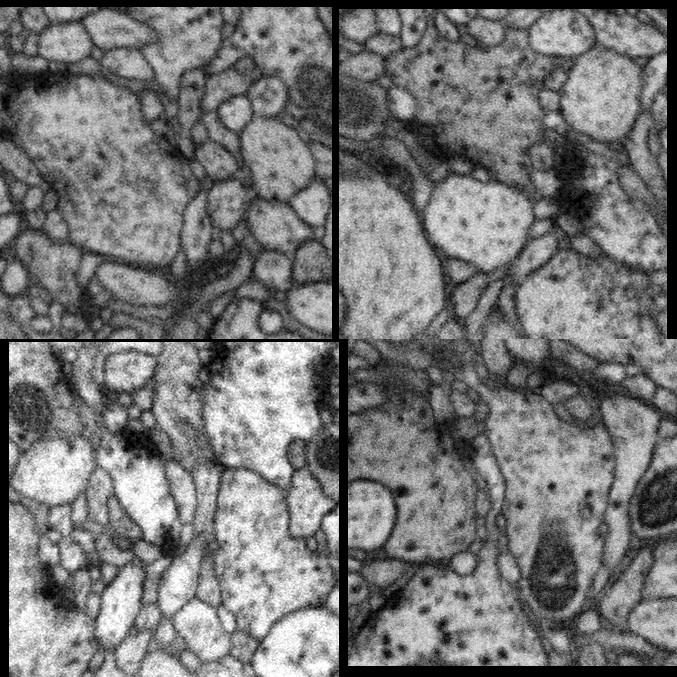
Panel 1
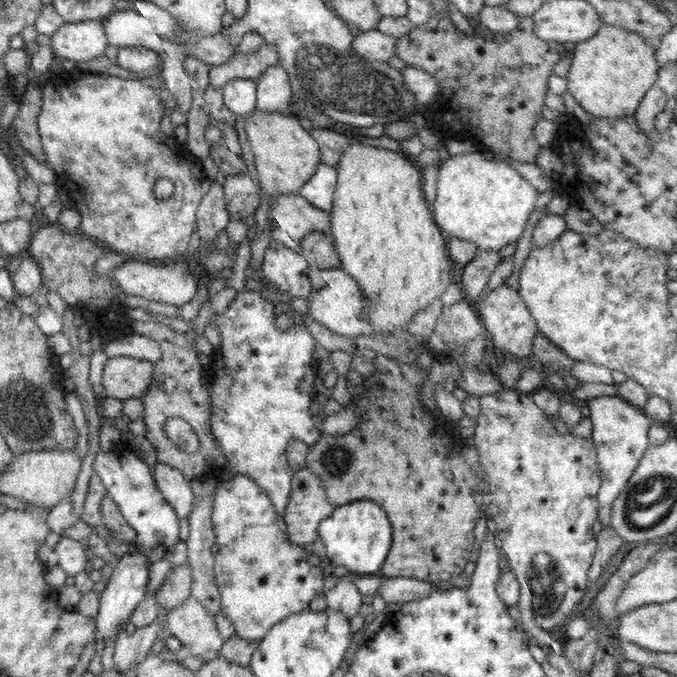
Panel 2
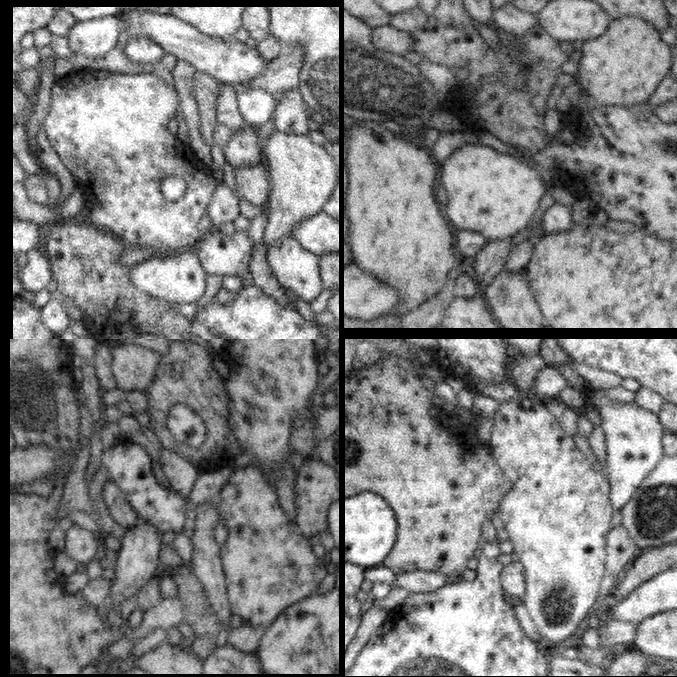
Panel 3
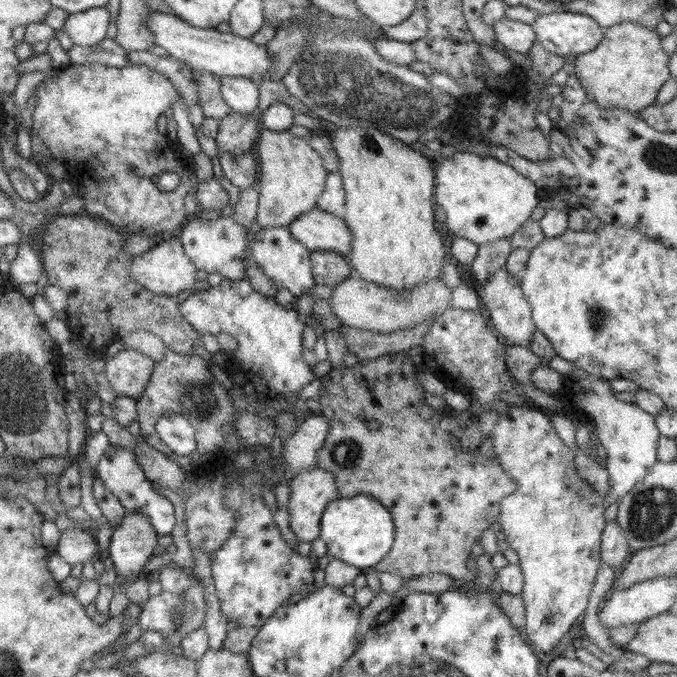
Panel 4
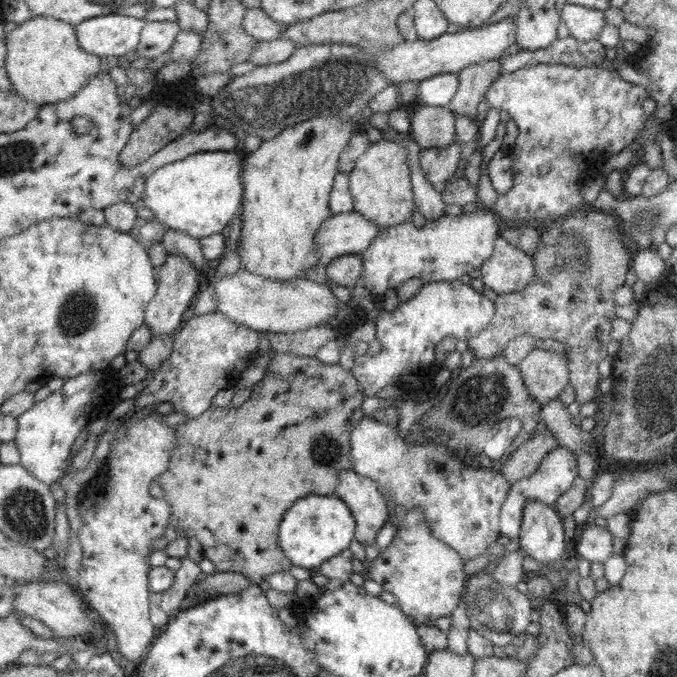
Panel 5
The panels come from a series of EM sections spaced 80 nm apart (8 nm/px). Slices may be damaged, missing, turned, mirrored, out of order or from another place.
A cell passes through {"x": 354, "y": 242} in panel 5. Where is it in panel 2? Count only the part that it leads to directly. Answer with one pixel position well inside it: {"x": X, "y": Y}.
{"x": 292, "y": 216}

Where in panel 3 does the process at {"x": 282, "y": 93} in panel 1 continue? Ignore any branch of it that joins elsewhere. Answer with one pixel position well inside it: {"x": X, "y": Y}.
{"x": 291, "y": 117}

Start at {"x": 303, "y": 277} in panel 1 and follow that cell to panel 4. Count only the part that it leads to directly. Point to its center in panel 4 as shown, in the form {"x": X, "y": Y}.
{"x": 330, "y": 268}

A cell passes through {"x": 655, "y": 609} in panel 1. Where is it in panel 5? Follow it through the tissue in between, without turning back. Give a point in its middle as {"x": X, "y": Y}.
{"x": 0, "y": 643}

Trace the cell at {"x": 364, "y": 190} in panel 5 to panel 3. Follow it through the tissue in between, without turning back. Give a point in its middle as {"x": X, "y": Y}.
{"x": 303, "y": 177}

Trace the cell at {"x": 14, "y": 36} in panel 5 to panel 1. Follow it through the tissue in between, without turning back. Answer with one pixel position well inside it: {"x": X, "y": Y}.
{"x": 602, "y": 99}

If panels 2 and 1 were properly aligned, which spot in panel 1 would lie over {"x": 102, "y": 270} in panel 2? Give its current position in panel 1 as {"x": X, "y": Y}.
{"x": 91, "y": 269}

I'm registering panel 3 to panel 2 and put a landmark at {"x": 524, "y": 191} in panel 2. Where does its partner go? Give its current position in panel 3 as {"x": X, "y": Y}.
{"x": 533, "y": 187}

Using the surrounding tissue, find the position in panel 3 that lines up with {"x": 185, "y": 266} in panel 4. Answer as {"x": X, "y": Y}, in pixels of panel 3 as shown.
{"x": 197, "y": 273}

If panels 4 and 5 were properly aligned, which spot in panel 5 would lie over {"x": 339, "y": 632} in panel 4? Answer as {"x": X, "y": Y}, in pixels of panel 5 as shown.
{"x": 337, "y": 632}

